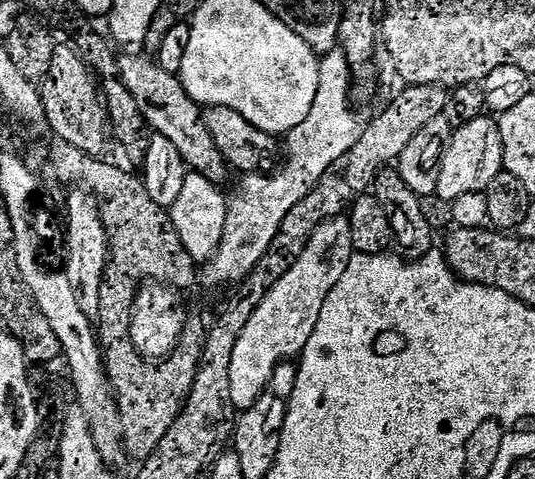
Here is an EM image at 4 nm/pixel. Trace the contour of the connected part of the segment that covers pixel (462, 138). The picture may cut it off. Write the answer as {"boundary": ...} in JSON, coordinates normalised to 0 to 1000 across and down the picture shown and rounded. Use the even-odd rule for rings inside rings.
{"boundary":[[[907,238],[845,273],[828,336],[821,340],[813,409],[830,422],[841,422],[862,413],[862,405],[908,401],[914,380],[921,380],[921,372],[929,372],[929,363],[936,357],[942,357],[942,347],[933,263],[916,240]]]}

